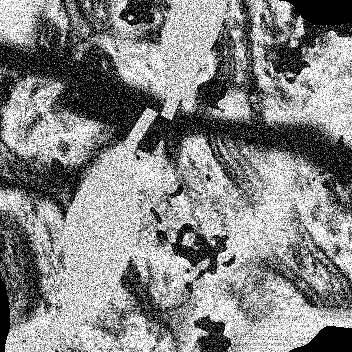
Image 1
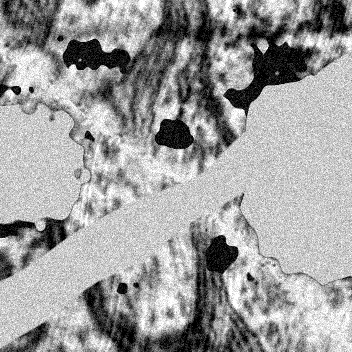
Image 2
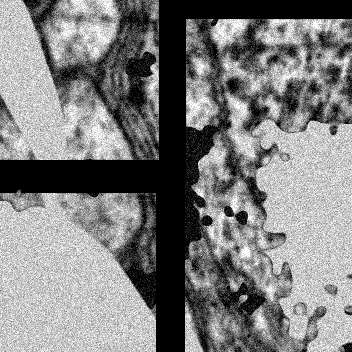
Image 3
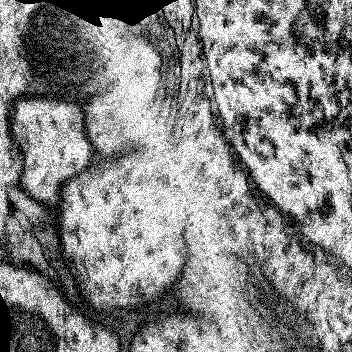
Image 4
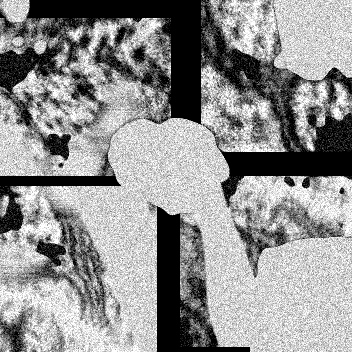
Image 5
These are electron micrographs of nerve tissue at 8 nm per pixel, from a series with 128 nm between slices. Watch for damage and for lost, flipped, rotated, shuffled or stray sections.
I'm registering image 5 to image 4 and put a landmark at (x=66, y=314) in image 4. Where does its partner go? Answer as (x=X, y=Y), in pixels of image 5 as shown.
(x=206, y=63)

